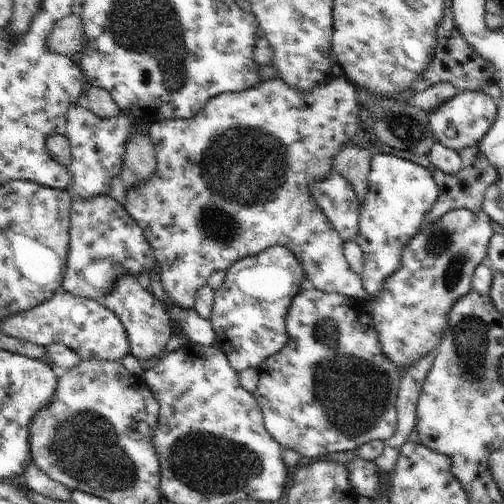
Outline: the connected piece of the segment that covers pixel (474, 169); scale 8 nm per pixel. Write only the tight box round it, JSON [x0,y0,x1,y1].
[424,145,498,224]

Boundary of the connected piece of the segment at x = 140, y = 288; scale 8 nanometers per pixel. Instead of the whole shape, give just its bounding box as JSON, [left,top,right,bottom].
[100,274,174,362]

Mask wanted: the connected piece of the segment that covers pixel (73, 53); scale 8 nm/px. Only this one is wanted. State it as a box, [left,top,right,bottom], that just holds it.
[46,10,86,58]

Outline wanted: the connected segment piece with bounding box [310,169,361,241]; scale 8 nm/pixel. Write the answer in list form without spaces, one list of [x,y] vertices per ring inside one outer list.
[[[332,169],[326,180],[310,186],[310,196],[344,241],[356,239],[361,202],[342,174]]]

